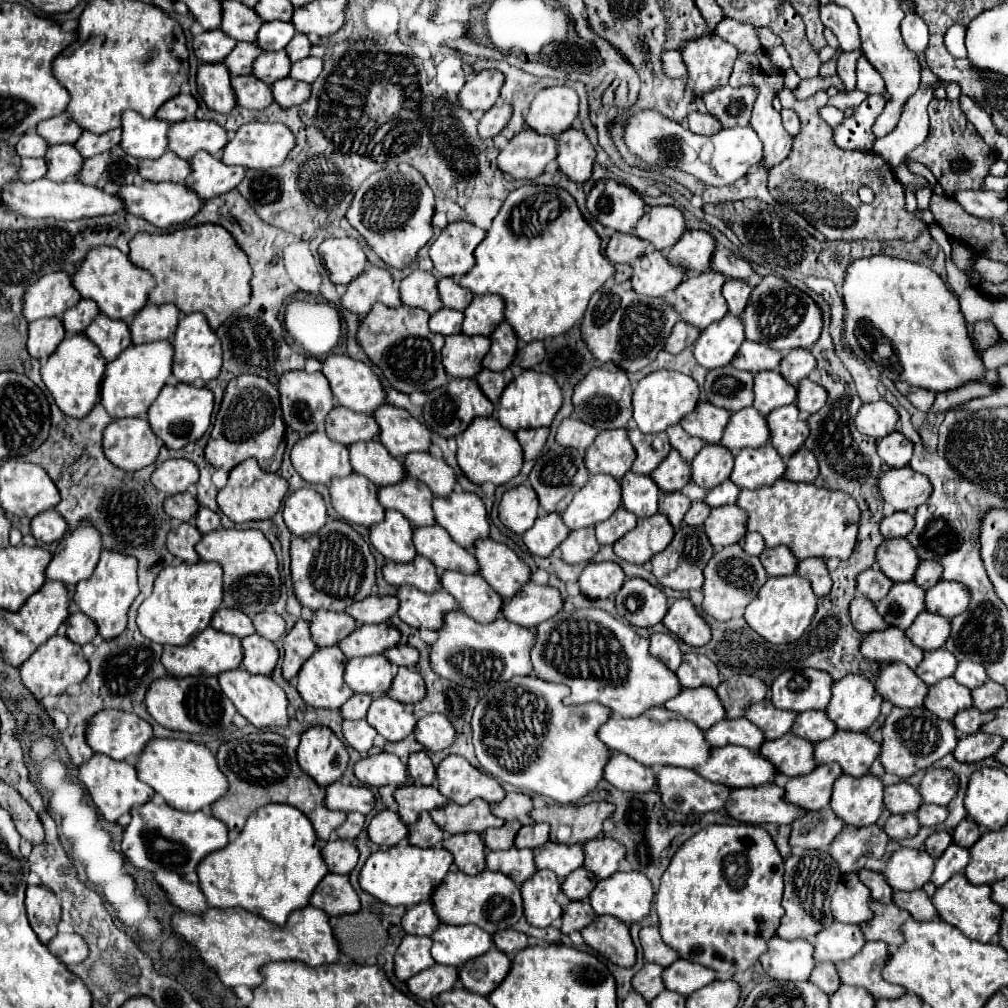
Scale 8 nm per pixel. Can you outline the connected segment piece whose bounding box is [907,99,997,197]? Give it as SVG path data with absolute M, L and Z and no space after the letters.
M935 99L929 105L929 137L909 153L907 159L919 161L931 169L935 179L941 183L947 197L955 197L957 191L981 191L983 181L989 175L991 165L997 161L997 153L983 141L973 123L961 111L959 101Z

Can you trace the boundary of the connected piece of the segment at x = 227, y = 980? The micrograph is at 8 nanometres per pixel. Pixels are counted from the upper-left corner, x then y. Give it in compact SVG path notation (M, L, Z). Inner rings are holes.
M313 905L295 911L283 927L255 913L251 915L249 911L239 907L209 909L203 917L181 911L173 915L171 923L173 923L173 931L179 937L183 937L187 943L195 945L205 965L215 969L221 983L231 989L237 985L257 987L263 981L263 973L261 973L263 965L271 961L299 959L311 967L319 967L319 965L335 963L341 957L339 941L329 923L329 915L323 913L323 909L315 909Z

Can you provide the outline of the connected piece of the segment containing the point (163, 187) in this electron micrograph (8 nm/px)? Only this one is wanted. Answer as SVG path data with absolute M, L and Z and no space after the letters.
M147 181L141 187L125 185L119 191L119 197L123 199L127 213L143 217L143 219L147 219L149 223L153 223L153 225L157 225L161 229L191 221L195 217L195 213L199 213L201 205L203 205L203 201L199 201L199 197L195 197L195 193L191 193L191 189L187 189L181 183L171 183L171 181L169 183L151 183L151 181Z

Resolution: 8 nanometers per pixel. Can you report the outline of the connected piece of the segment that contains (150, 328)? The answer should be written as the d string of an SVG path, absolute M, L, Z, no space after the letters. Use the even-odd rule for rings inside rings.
M171 303L165 305L145 305L131 323L133 343L153 343L161 339L171 339L179 323L179 309Z

